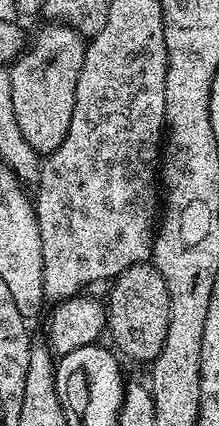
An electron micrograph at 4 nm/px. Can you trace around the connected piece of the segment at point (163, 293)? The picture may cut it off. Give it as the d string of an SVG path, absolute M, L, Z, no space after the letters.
M149 261L136 264L124 272L120 272L113 279L110 293L105 299L106 330L108 338L115 342L128 357L134 362L153 363L156 356L160 356L160 348L164 348L164 336L168 336L168 308L170 297L168 296L168 284L164 284L164 276Z

